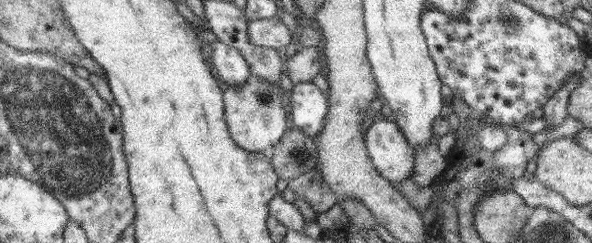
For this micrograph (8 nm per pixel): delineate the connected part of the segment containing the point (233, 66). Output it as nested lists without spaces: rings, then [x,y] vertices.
[[[221,41],[203,43],[202,46],[211,46],[210,65],[217,78],[228,86],[243,86],[250,75],[249,66],[235,47]]]

